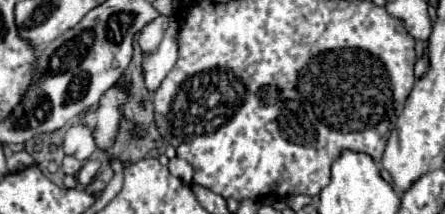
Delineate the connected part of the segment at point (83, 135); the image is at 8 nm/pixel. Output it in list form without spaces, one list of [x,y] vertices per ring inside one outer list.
[[[71,125],[67,131],[65,131],[65,137],[63,137],[63,151],[65,155],[73,155],[77,157],[79,161],[85,161],[89,159],[89,155],[97,149],[95,145],[95,139],[93,139],[93,133],[87,125]]]

